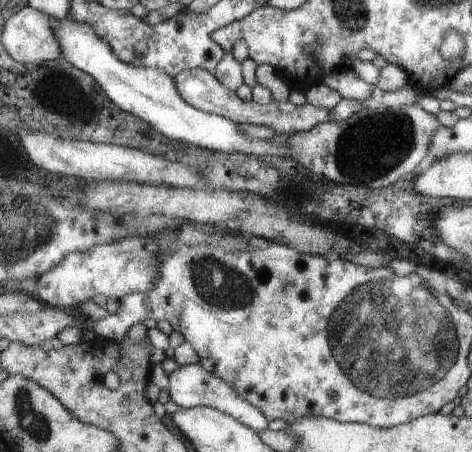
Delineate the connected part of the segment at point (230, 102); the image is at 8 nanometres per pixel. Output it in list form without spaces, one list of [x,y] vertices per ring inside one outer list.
[[[183,69],[172,79],[177,94],[181,96],[181,100],[183,100],[187,106],[191,106],[191,108],[196,108],[207,114],[220,116],[221,118],[225,118],[225,120],[230,120],[237,124],[267,126],[267,128],[271,128],[276,135],[289,134],[289,132],[292,133],[293,131],[305,132],[305,130],[313,128],[315,124],[329,120],[330,110],[315,108],[315,106],[311,106],[311,104],[307,103],[294,105],[288,100],[285,100],[285,102],[279,102],[279,104],[271,102],[265,106],[261,106],[252,100],[249,102],[239,100],[235,91],[227,90],[225,86],[221,86],[212,72],[203,69]]]

